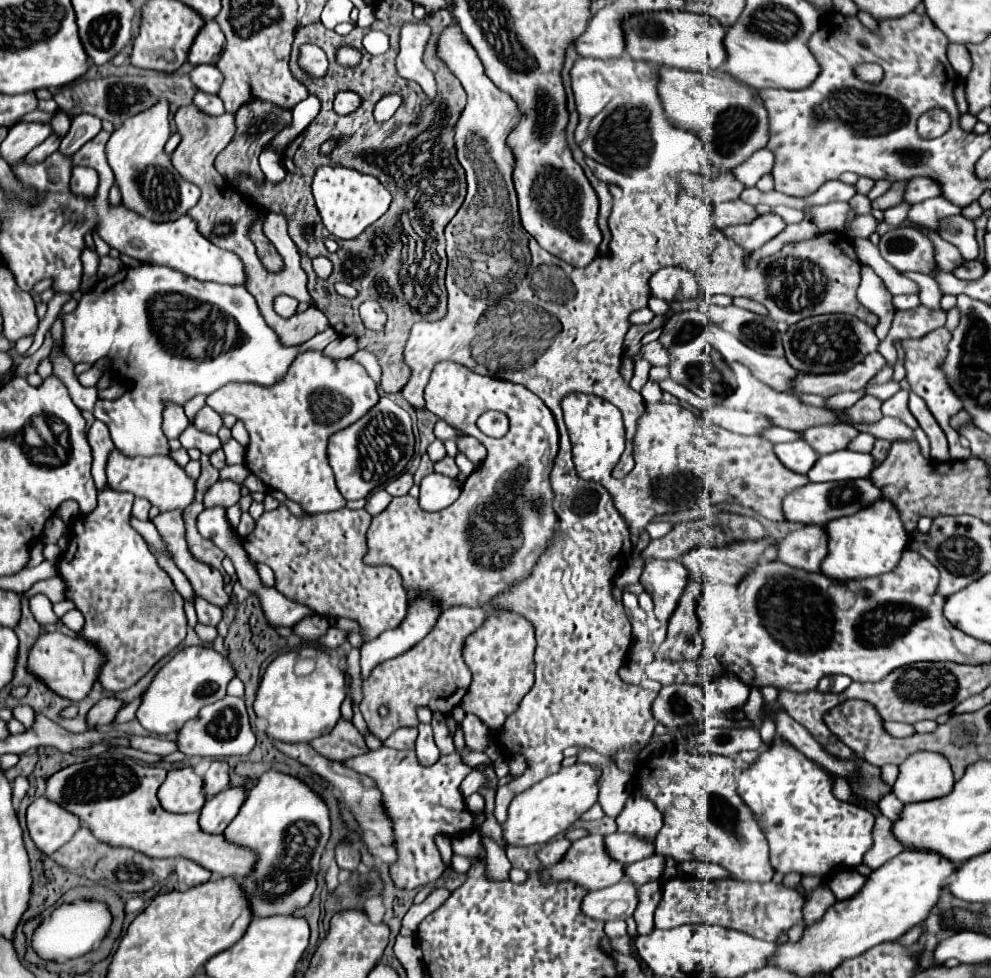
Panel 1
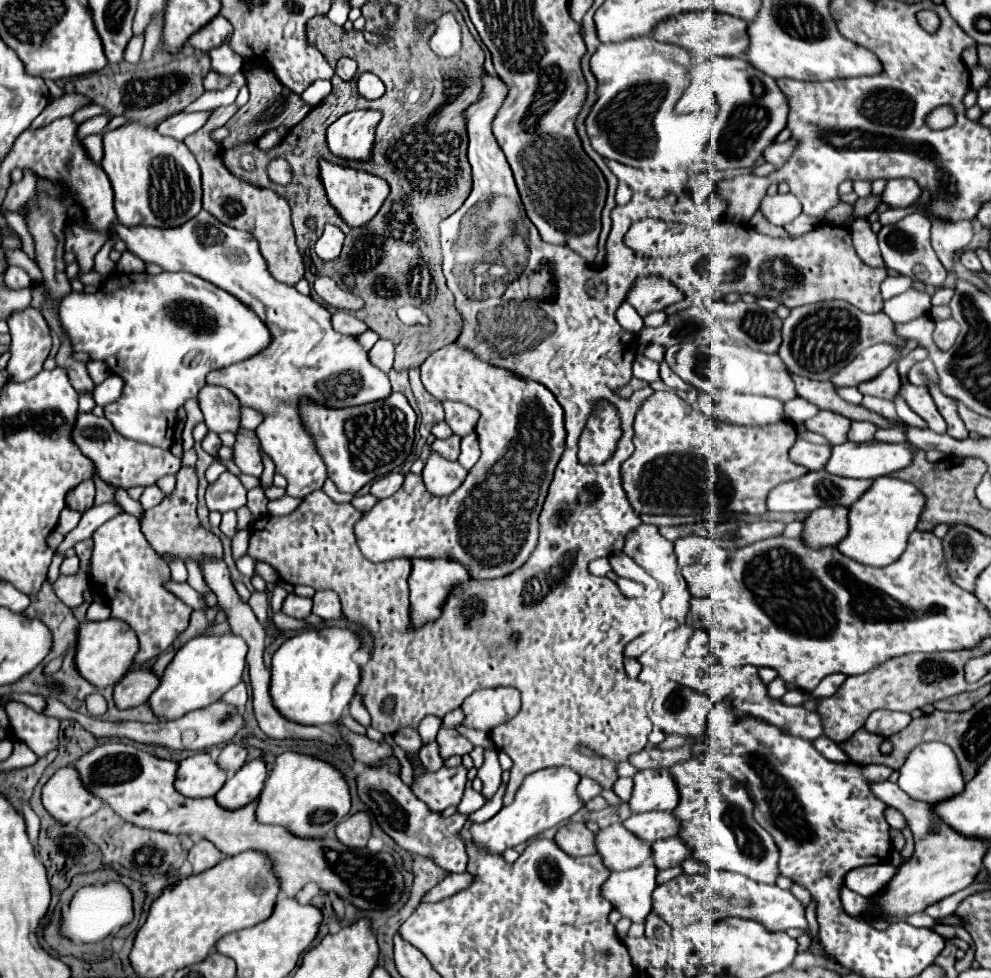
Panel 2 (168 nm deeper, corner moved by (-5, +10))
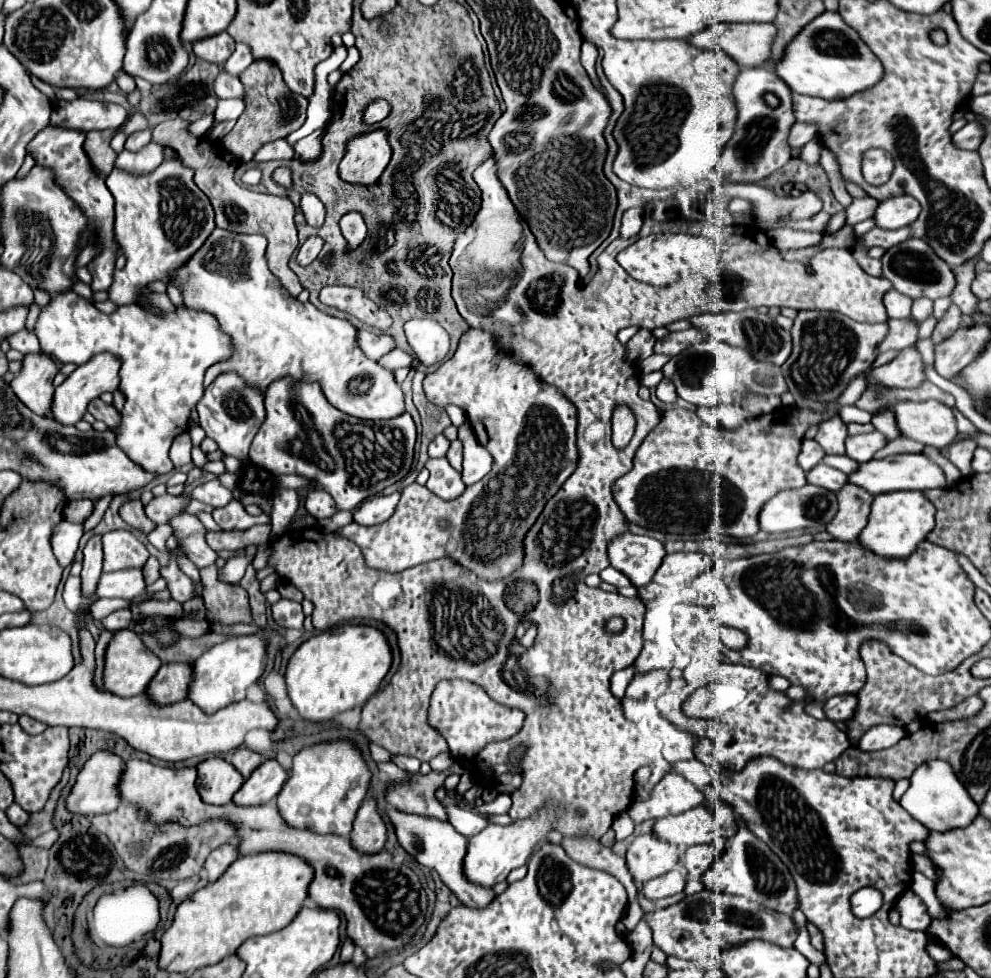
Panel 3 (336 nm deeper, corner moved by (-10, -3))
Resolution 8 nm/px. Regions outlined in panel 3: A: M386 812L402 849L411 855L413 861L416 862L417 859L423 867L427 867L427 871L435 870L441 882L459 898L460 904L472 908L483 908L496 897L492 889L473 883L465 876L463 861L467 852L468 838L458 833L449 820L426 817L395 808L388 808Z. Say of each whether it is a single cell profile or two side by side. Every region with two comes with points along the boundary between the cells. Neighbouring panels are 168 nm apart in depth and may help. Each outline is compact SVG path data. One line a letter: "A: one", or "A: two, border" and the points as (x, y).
A: one

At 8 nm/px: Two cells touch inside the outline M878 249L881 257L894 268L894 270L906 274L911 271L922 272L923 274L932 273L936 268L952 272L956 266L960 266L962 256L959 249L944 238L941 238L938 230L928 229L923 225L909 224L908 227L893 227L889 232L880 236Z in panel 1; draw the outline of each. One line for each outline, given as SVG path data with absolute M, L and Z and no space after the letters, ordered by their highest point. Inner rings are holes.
M909 224L914 230L920 231L930 240L934 246L934 261L936 262L936 268L952 272L956 269L956 266L960 266L962 262L962 256L959 249L949 242L946 242L944 238L941 238L938 230L928 229L923 225Z
M910 226L891 228L880 236L878 249L881 257L902 274L915 271L930 275L936 267L932 242Z

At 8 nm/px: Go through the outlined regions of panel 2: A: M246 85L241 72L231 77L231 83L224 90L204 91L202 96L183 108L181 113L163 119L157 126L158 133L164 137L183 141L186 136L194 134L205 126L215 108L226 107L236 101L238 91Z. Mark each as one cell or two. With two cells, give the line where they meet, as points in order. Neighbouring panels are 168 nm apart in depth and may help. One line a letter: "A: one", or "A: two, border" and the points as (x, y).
A: two, border (210, 111), (200, 110), (181, 113)

